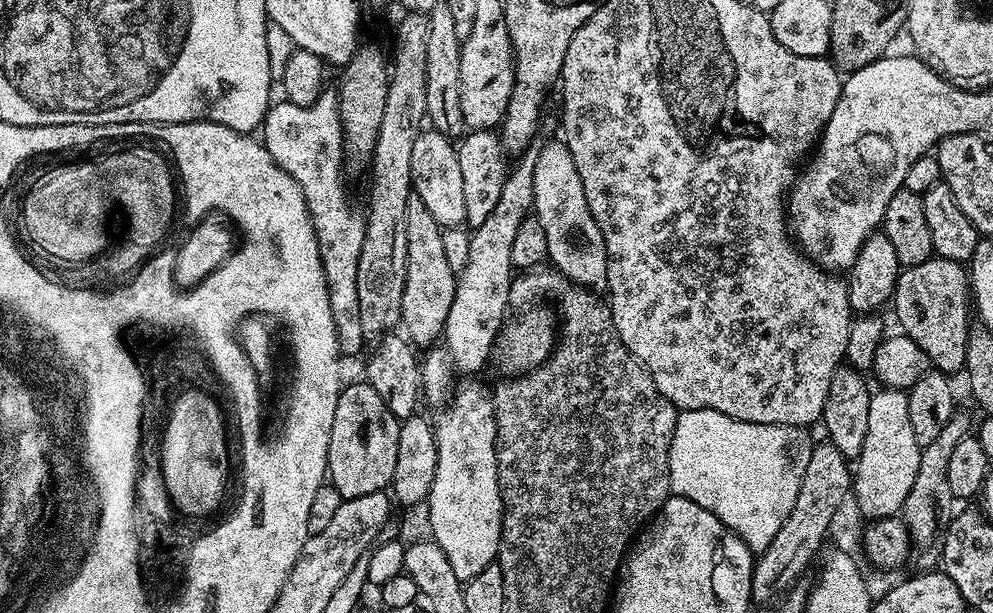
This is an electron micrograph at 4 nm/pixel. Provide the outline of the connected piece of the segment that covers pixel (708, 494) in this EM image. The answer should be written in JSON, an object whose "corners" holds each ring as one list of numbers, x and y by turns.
{"corners":[[718,410,681,411,676,417,674,438,670,442,670,482,672,483,672,492,682,498,690,498,690,502,698,502,698,506,710,510,710,514,718,517,731,532,738,534,738,538,742,538,742,542,746,542,746,546,752,553,762,553,766,550,766,546,770,546,770,542,774,542,774,534,778,534,778,530,782,530,782,522,786,522,790,510,794,510,794,498,798,498,800,479,806,470,806,462,810,462,810,454,812,453,813,441,808,440,808,436,804,432,807,431,803,427,787,428,784,424,742,422,738,418,718,414]]}

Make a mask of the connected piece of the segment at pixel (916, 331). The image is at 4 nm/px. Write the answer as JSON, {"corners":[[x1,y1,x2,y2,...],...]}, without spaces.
{"corners":[[933,255,931,260,903,269,896,279,896,291,890,301,896,307,896,320,907,339,922,346,929,365,945,374,964,372,970,312,970,272,961,261]]}

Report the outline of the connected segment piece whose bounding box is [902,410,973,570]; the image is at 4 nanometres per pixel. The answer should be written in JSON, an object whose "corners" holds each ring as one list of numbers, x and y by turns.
{"corners":[[957,410,952,413,950,422,946,422,942,434,938,434,934,442,925,444,920,449,918,475,914,478,914,486,910,486,910,494,906,494,902,509,902,519,912,539,912,556,914,564,916,560,917,569,932,570,941,563,940,551,944,549,944,535,954,515,954,498,950,494,950,482,946,479,946,466,950,462,954,446,958,446,958,442,969,435,973,427,971,424,971,418,963,410]]}

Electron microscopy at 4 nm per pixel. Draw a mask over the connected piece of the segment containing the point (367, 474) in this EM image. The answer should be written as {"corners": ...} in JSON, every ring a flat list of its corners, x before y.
{"corners":[[367,382,341,387,338,406,334,410,334,426,330,426,327,479,341,500,362,498,362,494,383,492,394,478,401,421,390,414,390,406,382,402,378,390]]}

